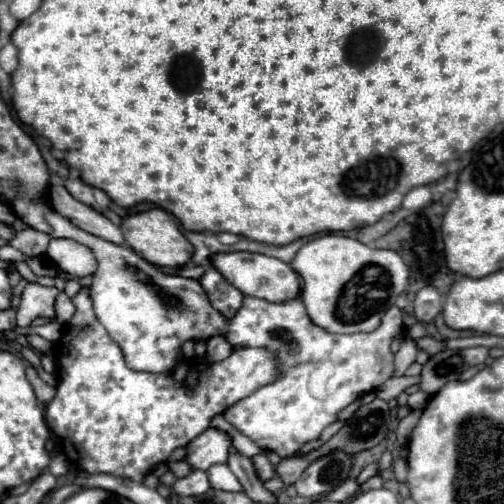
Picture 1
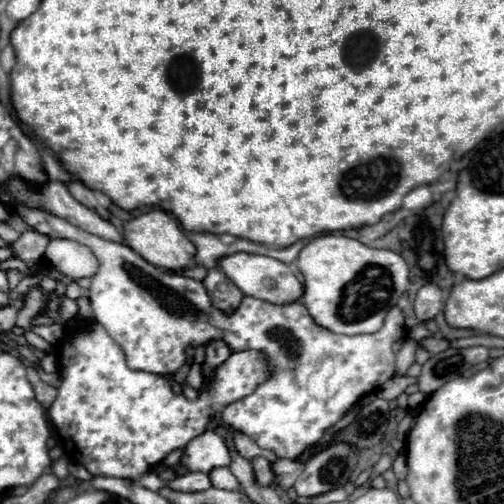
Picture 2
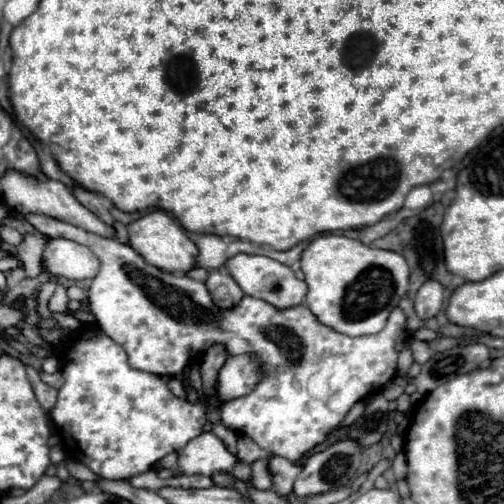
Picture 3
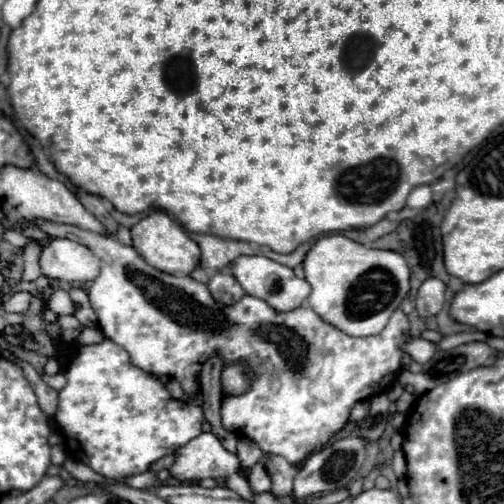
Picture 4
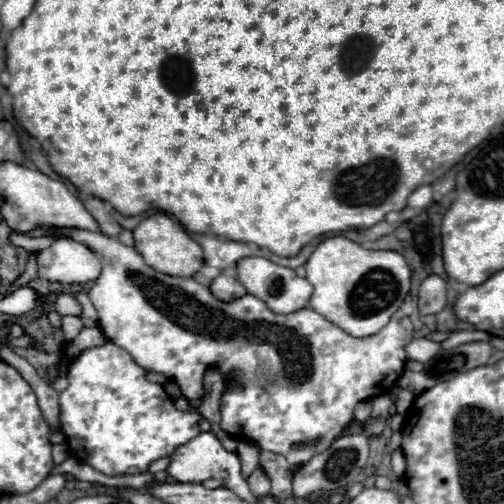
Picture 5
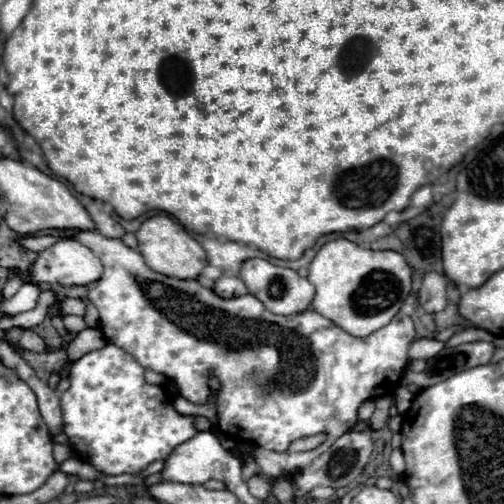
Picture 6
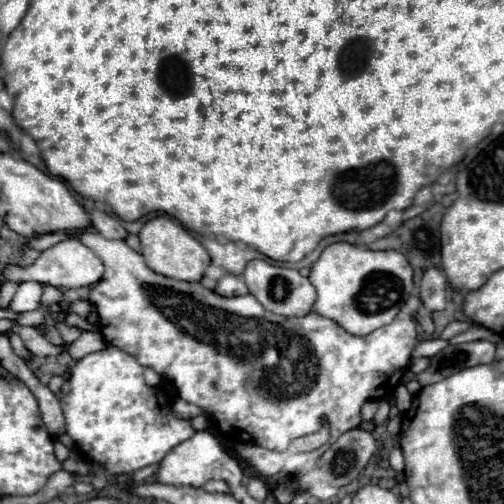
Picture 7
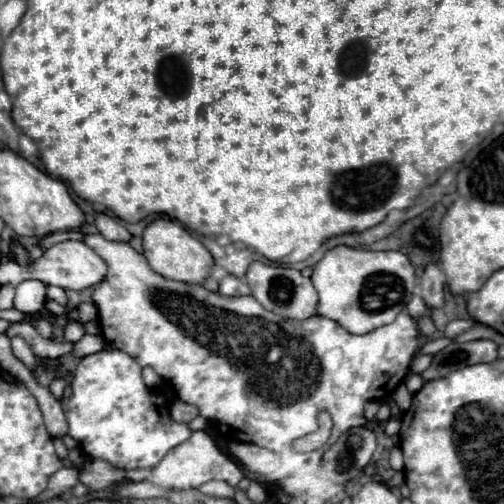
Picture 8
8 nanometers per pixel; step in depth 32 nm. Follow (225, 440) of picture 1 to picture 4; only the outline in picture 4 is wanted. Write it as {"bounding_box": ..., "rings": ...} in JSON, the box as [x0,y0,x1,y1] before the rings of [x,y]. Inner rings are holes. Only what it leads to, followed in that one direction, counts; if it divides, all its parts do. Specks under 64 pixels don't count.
{"bounding_box":[170,432,254,500],"rings":[[[202,432],[200,436],[192,438],[186,446],[178,448],[174,456],[176,456],[176,460],[174,460],[172,468],[170,468],[170,474],[174,478],[178,478],[178,480],[190,480],[190,482],[198,482],[198,480],[204,480],[204,478],[216,478],[216,480],[226,482],[226,486],[232,488],[244,500],[254,500],[254,494],[252,494],[246,478],[240,472],[240,460],[238,460],[238,456],[232,454],[232,452],[228,452],[212,432]]]}

